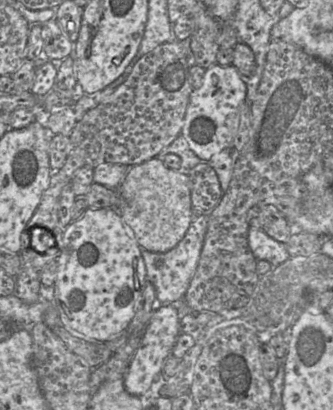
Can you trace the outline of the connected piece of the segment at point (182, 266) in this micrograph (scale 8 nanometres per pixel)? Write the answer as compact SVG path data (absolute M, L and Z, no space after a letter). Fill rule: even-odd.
M208 214L194 218L184 238L168 252L156 253L141 248L147 271L147 280L155 287L158 305L178 304L183 301L199 265L208 225Z

